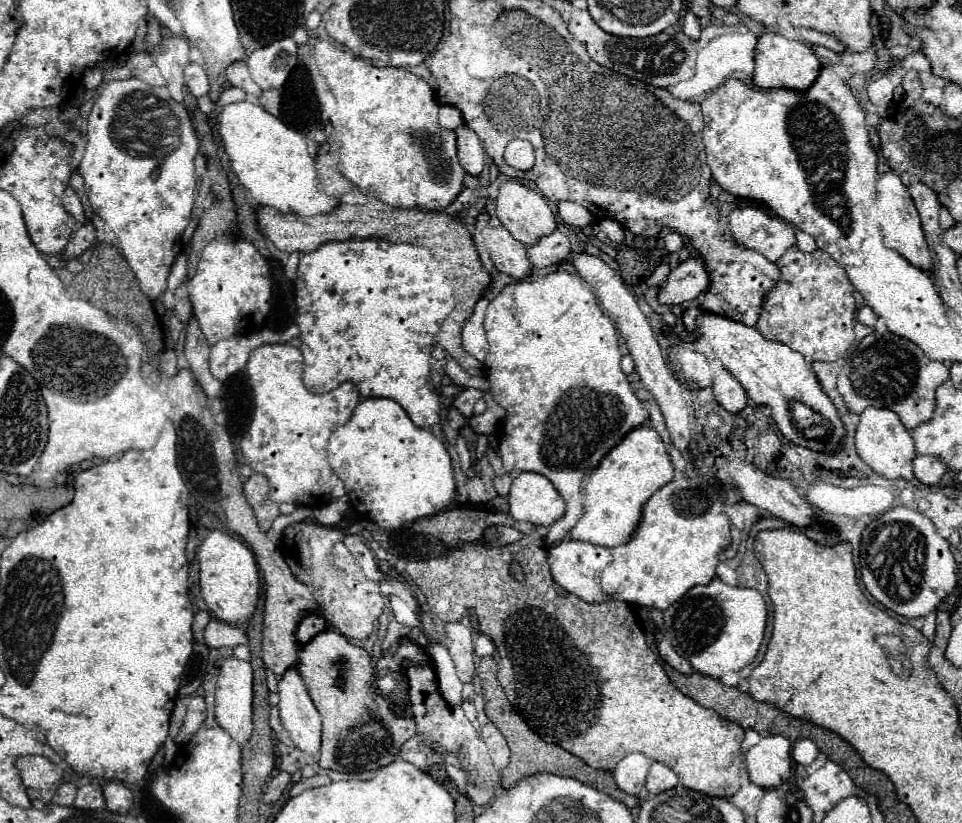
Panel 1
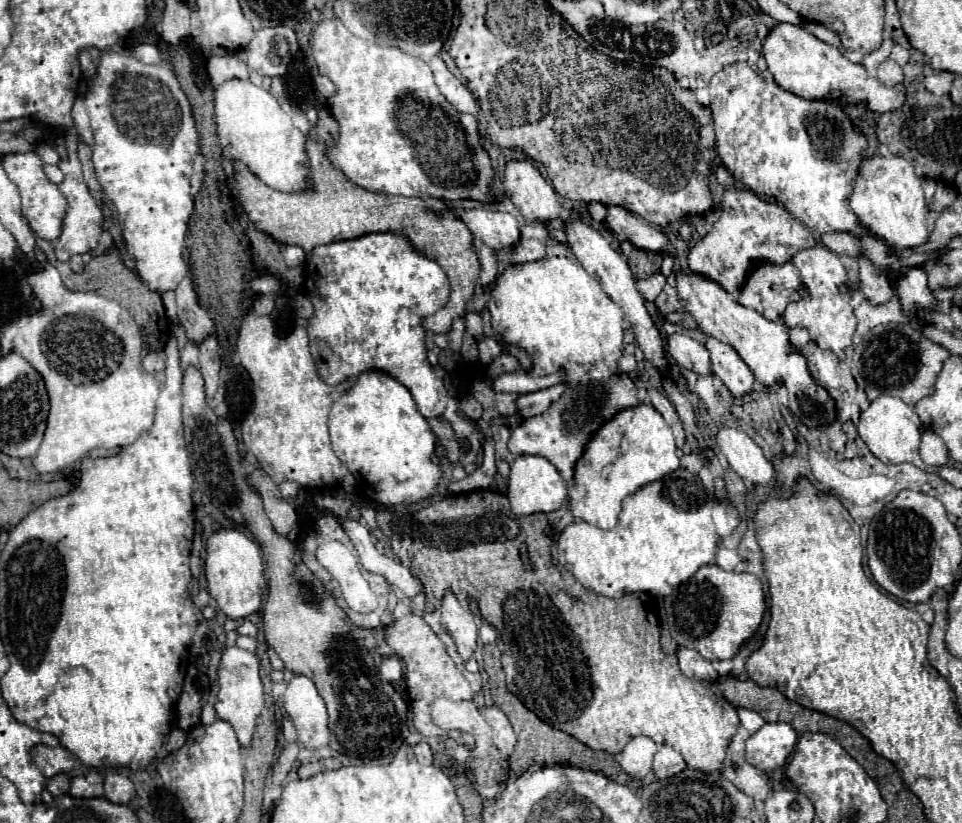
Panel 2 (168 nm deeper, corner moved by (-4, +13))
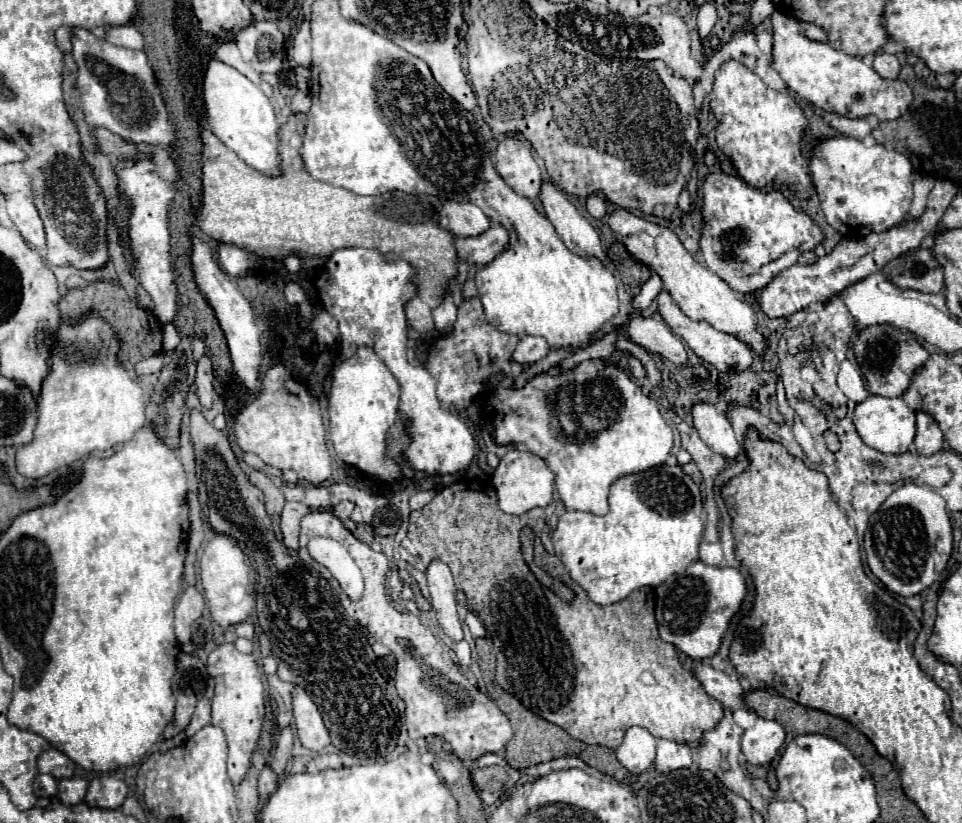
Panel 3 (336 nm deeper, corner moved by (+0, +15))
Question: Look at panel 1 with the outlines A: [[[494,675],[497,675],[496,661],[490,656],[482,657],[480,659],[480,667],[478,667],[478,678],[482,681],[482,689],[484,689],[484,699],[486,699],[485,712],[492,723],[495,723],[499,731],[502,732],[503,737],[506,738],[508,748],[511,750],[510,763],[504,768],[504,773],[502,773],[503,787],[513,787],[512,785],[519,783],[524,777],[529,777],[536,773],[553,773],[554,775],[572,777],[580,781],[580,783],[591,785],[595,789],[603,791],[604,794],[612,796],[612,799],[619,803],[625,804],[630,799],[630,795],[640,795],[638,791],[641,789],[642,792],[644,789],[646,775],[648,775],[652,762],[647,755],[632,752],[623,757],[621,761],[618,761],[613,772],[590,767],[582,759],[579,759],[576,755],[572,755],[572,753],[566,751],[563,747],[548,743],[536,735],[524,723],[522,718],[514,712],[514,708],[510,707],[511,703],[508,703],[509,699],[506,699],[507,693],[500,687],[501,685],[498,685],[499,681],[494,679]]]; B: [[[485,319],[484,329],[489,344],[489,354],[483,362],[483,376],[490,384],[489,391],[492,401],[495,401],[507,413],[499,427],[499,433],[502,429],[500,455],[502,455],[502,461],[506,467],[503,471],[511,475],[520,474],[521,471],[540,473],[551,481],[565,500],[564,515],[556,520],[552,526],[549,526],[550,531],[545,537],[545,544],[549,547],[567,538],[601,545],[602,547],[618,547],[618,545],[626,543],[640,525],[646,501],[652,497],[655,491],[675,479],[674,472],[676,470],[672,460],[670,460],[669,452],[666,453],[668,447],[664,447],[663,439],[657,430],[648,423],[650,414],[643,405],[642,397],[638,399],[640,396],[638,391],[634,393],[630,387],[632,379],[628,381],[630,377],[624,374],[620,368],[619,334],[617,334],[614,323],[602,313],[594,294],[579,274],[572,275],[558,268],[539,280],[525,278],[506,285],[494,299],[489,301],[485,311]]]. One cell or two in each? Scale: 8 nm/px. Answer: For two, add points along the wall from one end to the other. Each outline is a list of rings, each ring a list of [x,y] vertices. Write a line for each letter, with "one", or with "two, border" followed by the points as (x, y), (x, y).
A: two, border (613, 772), (612, 775), (615, 783), (622, 790), (630, 794)
B: two, border (647, 423), (640, 423), (632, 428), (582, 482), (583, 511), (568, 532), (569, 537)

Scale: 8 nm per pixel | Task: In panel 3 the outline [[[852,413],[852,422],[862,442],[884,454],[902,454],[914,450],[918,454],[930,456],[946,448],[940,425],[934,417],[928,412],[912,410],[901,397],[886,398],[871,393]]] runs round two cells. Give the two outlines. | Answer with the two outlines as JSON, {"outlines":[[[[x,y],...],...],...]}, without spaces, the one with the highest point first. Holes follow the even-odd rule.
{"outlines":[[[[871,393],[852,413],[852,422],[858,436],[870,448],[884,454],[902,454],[912,450],[916,434],[915,411],[908,407],[901,397],[886,398]]],[[[915,411],[916,434],[912,450],[930,456],[946,448],[945,438],[940,425],[928,412]]]]}

